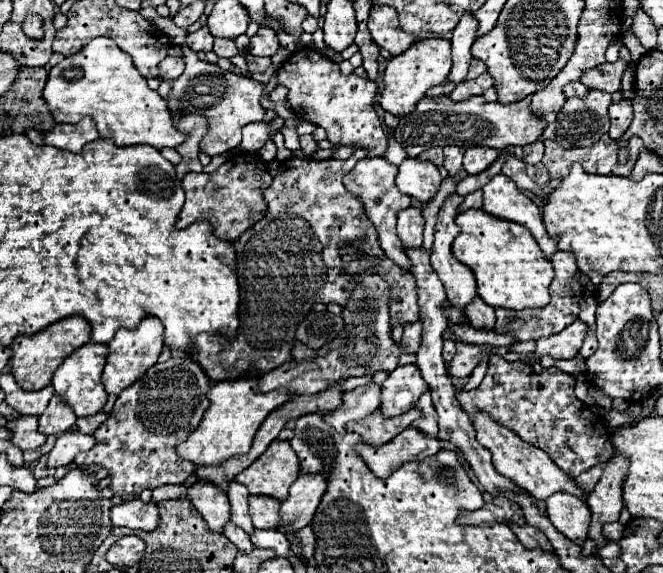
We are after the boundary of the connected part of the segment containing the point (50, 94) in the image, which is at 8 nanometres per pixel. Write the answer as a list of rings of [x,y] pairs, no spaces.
[[[97,37],[85,49],[73,57],[63,59],[55,65],[47,77],[43,97],[57,123],[77,123],[83,117],[91,117],[101,139],[113,139],[117,147],[129,145],[151,145],[155,149],[177,147],[185,141],[185,133],[175,127],[175,119],[167,107],[167,101],[153,89],[147,87],[147,79],[135,69],[129,53],[121,51],[109,37]]]

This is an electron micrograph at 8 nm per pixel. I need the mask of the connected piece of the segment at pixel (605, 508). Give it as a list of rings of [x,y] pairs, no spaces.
[[[613,457],[607,463],[593,493],[589,493],[587,497],[587,505],[593,515],[589,527],[589,539],[595,543],[597,551],[607,545],[607,539],[601,531],[603,525],[619,521],[619,513],[623,509],[623,501],[621,501],[623,479],[625,479],[625,461],[621,461],[621,457]]]

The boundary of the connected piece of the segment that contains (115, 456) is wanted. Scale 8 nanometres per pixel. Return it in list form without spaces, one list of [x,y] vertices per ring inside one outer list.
[[[171,357],[165,363],[155,363],[141,379],[137,379],[133,385],[129,385],[127,389],[121,391],[121,395],[117,397],[113,411],[109,413],[107,421],[93,433],[95,437],[95,447],[87,453],[81,453],[75,457],[77,465],[99,465],[103,469],[109,471],[111,483],[109,489],[115,495],[137,495],[143,489],[155,489],[161,487],[165,483],[183,483],[195,469],[195,465],[189,465],[189,461],[181,461],[175,453],[177,445],[183,443],[201,423],[203,413],[209,407],[209,399],[207,399],[207,391],[209,391],[209,377],[207,373],[201,369],[201,365],[193,359],[185,359],[185,357]]]

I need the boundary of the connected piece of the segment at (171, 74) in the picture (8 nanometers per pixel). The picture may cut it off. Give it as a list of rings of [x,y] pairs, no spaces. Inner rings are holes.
[[[165,57],[161,63],[159,63],[159,77],[163,81],[175,81],[185,69],[185,63],[183,59],[177,59],[177,57]]]

